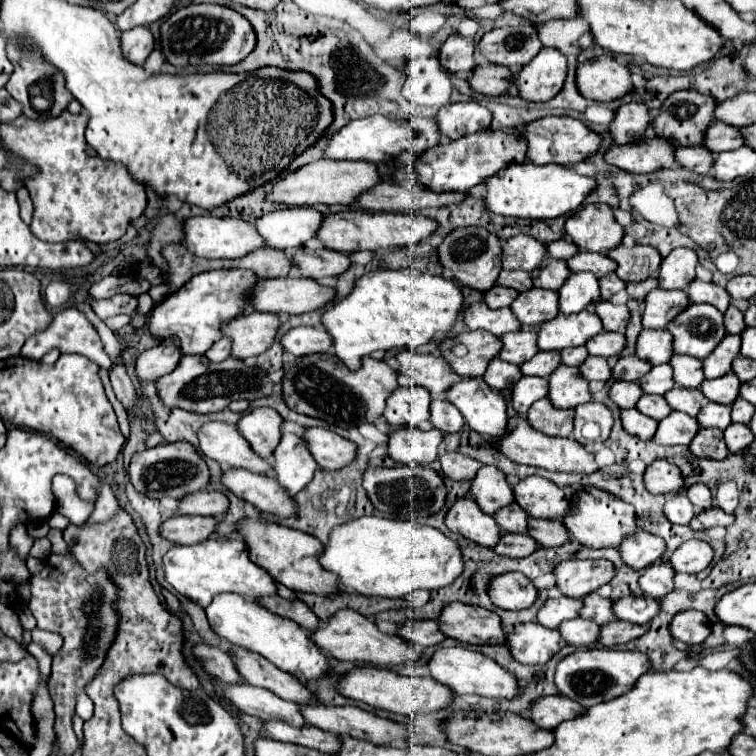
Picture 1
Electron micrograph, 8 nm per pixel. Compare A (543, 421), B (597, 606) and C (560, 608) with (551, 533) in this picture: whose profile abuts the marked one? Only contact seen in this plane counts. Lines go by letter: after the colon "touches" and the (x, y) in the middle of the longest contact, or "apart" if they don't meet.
A: apart
B: apart
C: apart

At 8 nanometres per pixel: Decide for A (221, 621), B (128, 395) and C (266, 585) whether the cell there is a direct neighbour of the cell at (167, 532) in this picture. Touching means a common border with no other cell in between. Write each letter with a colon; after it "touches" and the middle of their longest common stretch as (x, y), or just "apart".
A: apart
B: apart
C: touches (191, 544)

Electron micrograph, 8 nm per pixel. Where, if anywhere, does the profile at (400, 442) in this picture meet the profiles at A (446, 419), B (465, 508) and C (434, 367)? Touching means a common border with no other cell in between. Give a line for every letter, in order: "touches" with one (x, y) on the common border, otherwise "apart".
A: touches (438, 430)
B: apart
C: apart

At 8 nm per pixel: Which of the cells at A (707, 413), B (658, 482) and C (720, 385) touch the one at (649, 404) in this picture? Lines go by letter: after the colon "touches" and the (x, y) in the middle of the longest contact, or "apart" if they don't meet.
A: apart
B: apart
C: apart

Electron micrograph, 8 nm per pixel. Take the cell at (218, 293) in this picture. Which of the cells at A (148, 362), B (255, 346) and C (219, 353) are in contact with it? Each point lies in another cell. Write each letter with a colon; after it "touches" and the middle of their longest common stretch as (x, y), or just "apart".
A: touches (177, 343)
B: touches (226, 321)
C: touches (212, 344)

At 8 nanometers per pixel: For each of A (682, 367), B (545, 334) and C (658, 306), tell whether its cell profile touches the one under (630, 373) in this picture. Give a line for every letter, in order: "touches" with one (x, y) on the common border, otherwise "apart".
A: apart
B: apart
C: apart

